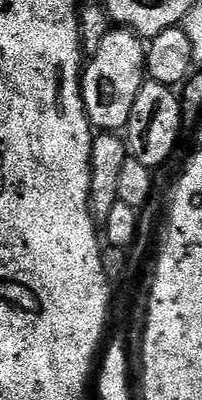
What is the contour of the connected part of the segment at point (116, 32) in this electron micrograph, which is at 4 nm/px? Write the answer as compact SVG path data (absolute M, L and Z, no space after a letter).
M112 27L109 34L101 41L101 46L97 49L97 54L93 54L86 61L85 67L81 73L81 83L83 86L83 101L87 117L91 119L92 129L99 132L114 132L126 129L129 122L129 114L133 114L133 102L137 102L137 93L145 79L145 69L147 66L147 49L144 41L136 36L134 32L120 28Z

